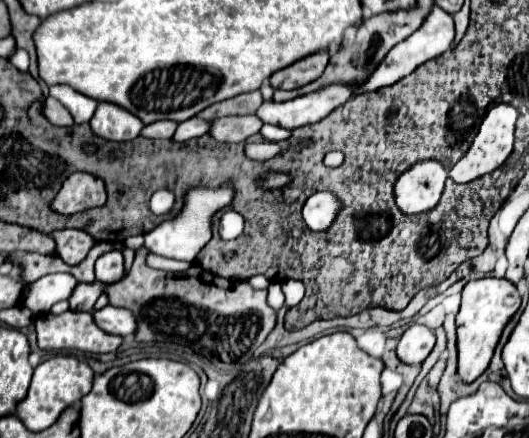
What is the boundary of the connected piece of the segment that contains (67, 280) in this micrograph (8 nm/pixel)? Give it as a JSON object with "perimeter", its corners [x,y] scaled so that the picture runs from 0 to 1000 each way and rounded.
{"perimeter":[[[130,623],[85,628],[70,646],[47,655],[43,696],[51,705],[59,705],[66,719],[89,715],[96,705],[96,696],[127,683],[142,651],[146,651],[146,637]]]}

